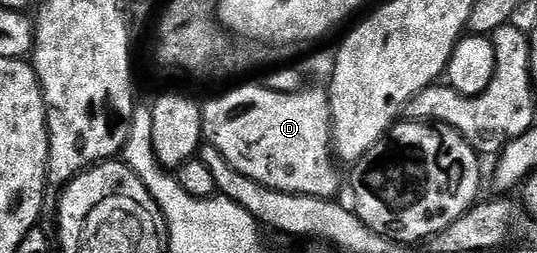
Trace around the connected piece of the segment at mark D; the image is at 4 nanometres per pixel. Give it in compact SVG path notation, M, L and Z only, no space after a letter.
M265 85L258 86L238 86L235 90L230 90L227 94L222 94L219 98L210 98L207 102L201 103L202 108L202 136L209 145L216 148L216 152L220 152L220 156L224 156L224 160L228 160L228 164L232 164L232 168L236 168L236 172L244 172L244 176L248 176L252 180L256 180L265 186L271 186L274 190L280 192L288 192L289 194L303 194L304 196L316 196L317 198L337 199L338 189L343 189L344 178L338 175L340 169L339 163L336 161L334 147L332 145L332 131L330 129L330 95L325 89L309 90L303 88L292 92L291 94L281 94L275 90L266 89Z

